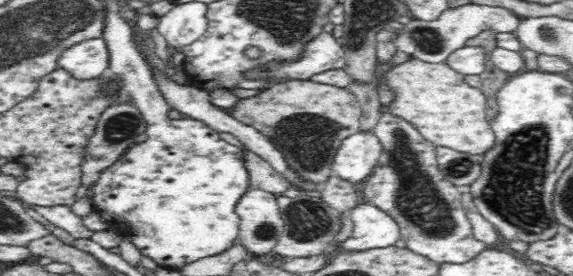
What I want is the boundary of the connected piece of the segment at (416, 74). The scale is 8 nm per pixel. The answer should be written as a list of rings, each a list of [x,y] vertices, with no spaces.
[[[411,58],[403,64],[393,65],[385,77],[388,85],[398,93],[398,99],[389,105],[389,111],[413,124],[436,147],[483,156],[494,149],[493,122],[487,119],[485,112],[488,100],[481,89],[465,83],[465,75],[449,69],[444,62],[431,64]]]

